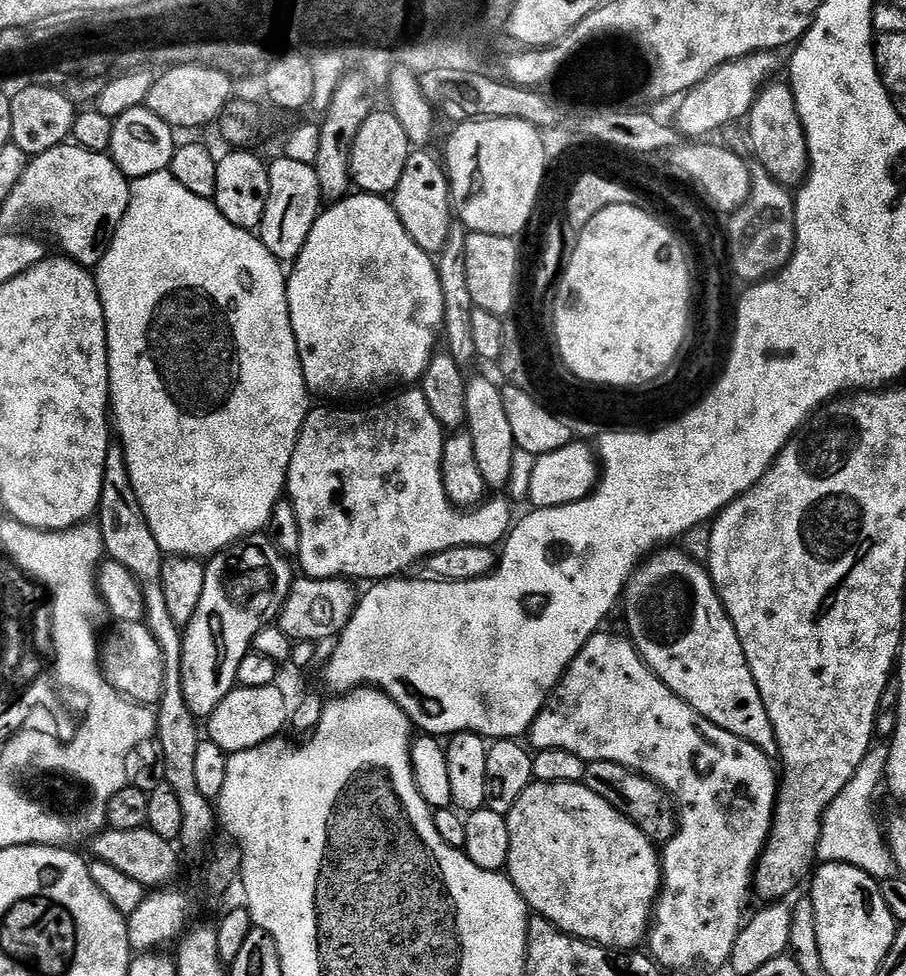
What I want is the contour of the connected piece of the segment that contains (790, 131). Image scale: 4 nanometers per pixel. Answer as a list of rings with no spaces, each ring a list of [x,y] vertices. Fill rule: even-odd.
[[[769,83],[760,89],[759,96],[752,104],[746,117],[748,136],[756,151],[759,167],[762,167],[777,181],[785,186],[796,186],[807,177],[810,171],[808,159],[808,140],[796,109],[796,99],[787,83]]]

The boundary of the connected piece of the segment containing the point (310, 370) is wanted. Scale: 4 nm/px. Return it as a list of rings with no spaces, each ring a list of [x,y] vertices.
[[[349,194],[325,207],[287,282],[290,322],[309,393],[344,396],[371,384],[423,377],[437,351],[436,331],[444,326],[437,261],[406,234],[385,197]]]

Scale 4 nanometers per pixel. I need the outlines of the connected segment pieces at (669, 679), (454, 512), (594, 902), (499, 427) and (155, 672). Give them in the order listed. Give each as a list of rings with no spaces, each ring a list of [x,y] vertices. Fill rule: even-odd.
[[[668,550],[657,551],[649,564],[641,563],[624,586],[622,609],[624,608],[624,620],[628,623],[626,632],[632,645],[652,673],[671,692],[698,710],[698,714],[714,722],[714,726],[722,726],[722,730],[730,730],[730,734],[758,746],[758,750],[775,753],[777,746],[774,726],[766,714],[762,694],[758,694],[754,674],[742,650],[742,642],[722,606],[707,567],[701,561],[699,564],[698,561],[691,560],[684,552],[664,551]]]
[[[423,391],[404,392],[377,408],[368,408],[365,412],[335,412],[332,408],[313,407],[309,411],[306,422],[300,431],[298,442],[294,446],[294,454],[290,458],[288,467],[288,483],[286,496],[292,504],[292,510],[297,514],[298,530],[301,531],[301,548],[298,553],[300,568],[305,577],[310,580],[335,580],[337,578],[351,578],[379,582],[401,575],[403,568],[411,566],[415,560],[424,562],[428,557],[440,551],[450,550],[452,547],[488,547],[499,545],[511,533],[510,512],[511,503],[507,499],[492,500],[471,509],[461,511],[448,500],[446,490],[442,486],[442,450],[446,439],[445,429],[434,418],[434,410],[430,410],[430,402],[426,402]]]
[[[533,782],[509,810],[510,854],[506,875],[535,915],[577,940],[587,940],[609,950],[636,950],[650,932],[657,899],[662,891],[662,856],[620,808],[598,798],[583,782],[541,784]]]
[[[472,380],[466,384],[466,434],[474,442],[474,459],[482,473],[485,489],[507,489],[511,482],[516,447],[516,429],[510,426],[504,409],[501,385],[492,380]]]
[[[117,623],[116,629],[102,644],[102,671],[123,696],[145,706],[159,705],[166,682],[164,655],[147,623]]]

